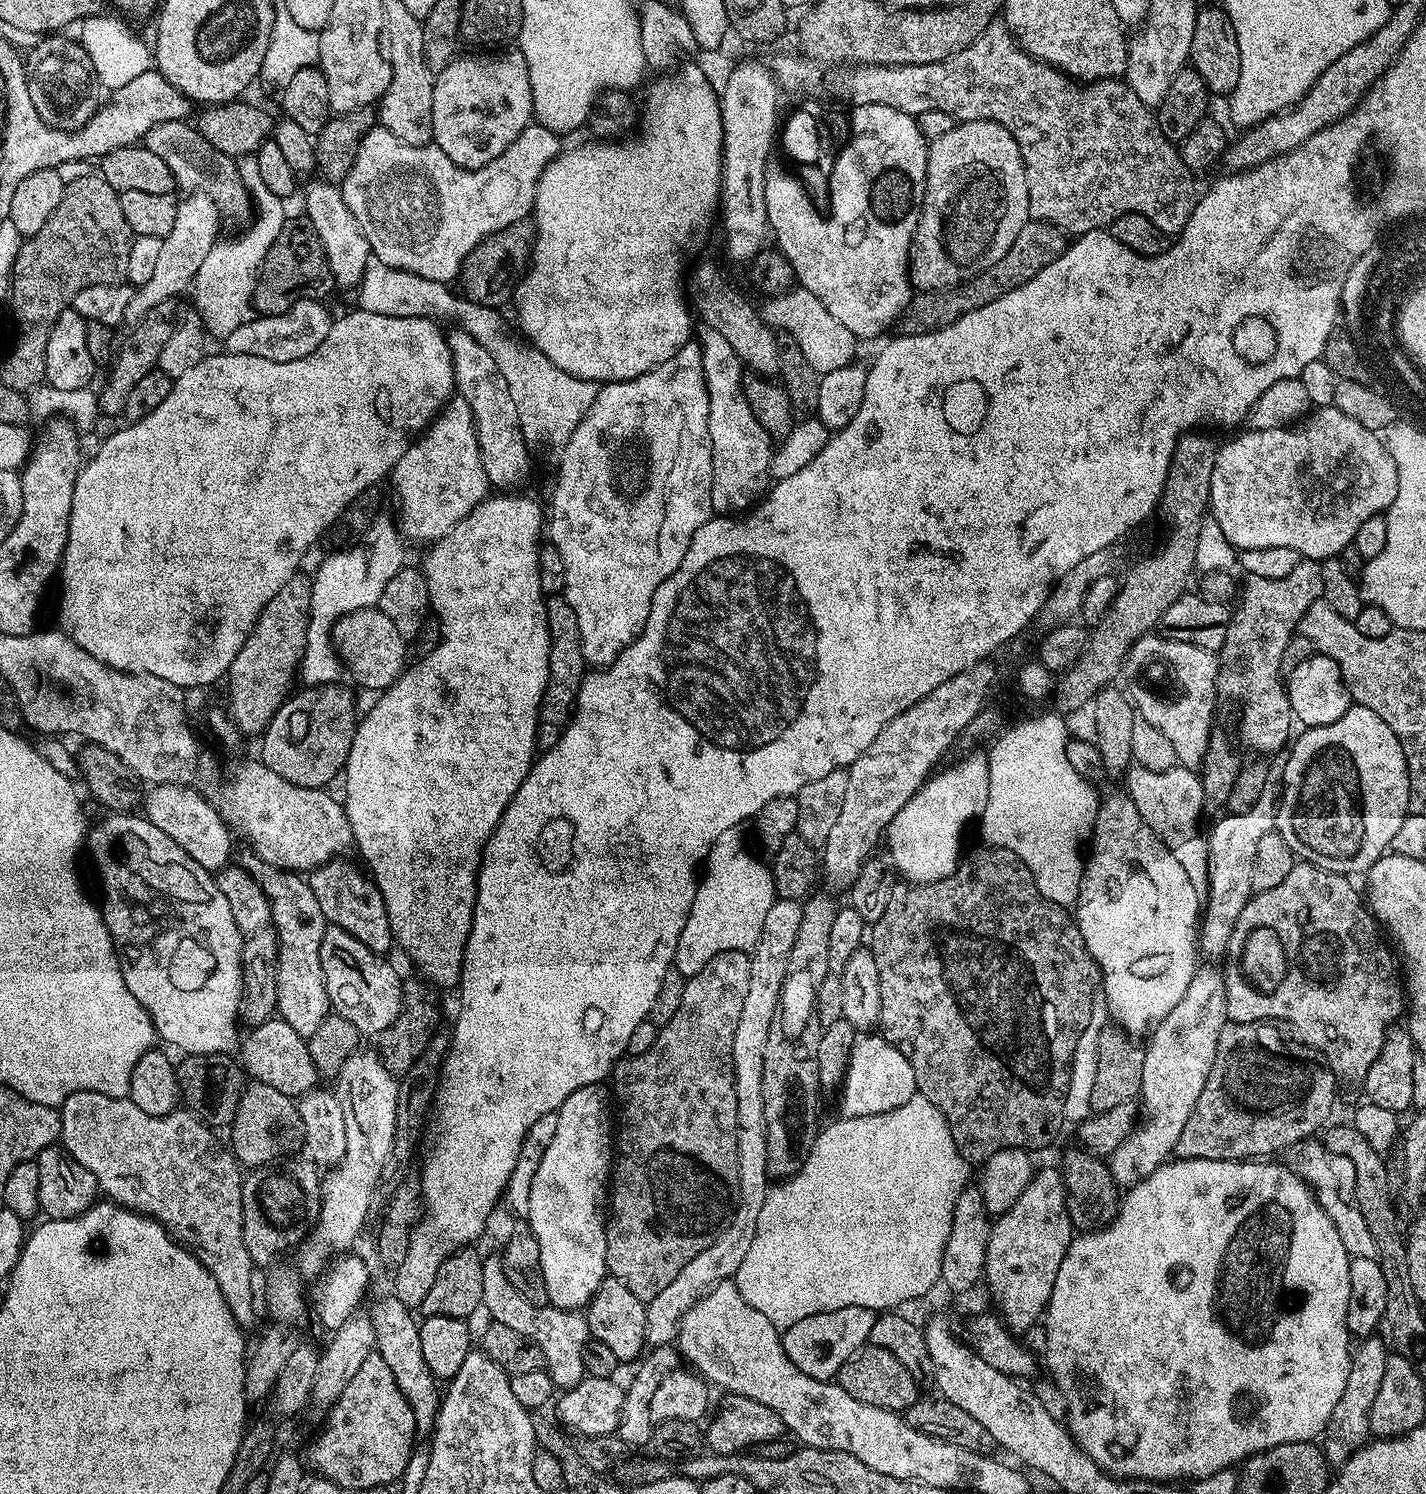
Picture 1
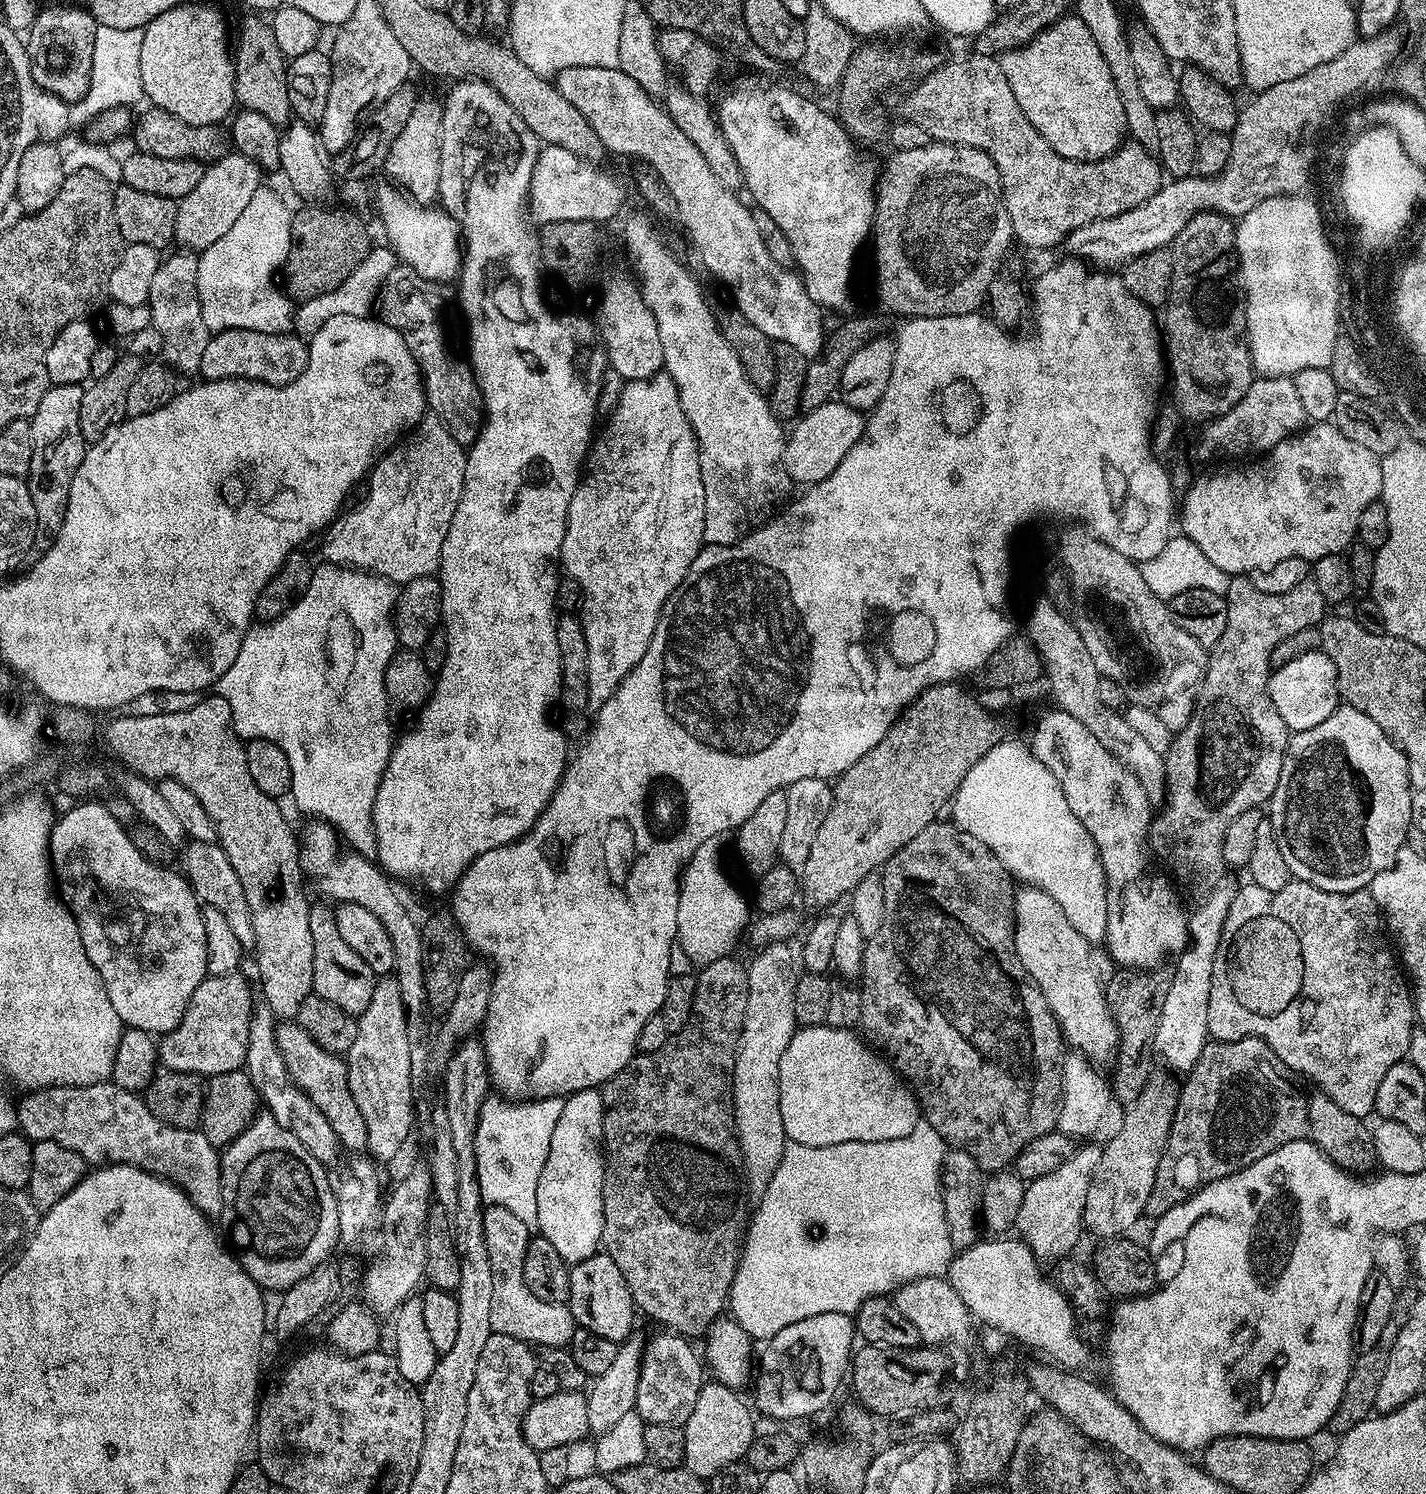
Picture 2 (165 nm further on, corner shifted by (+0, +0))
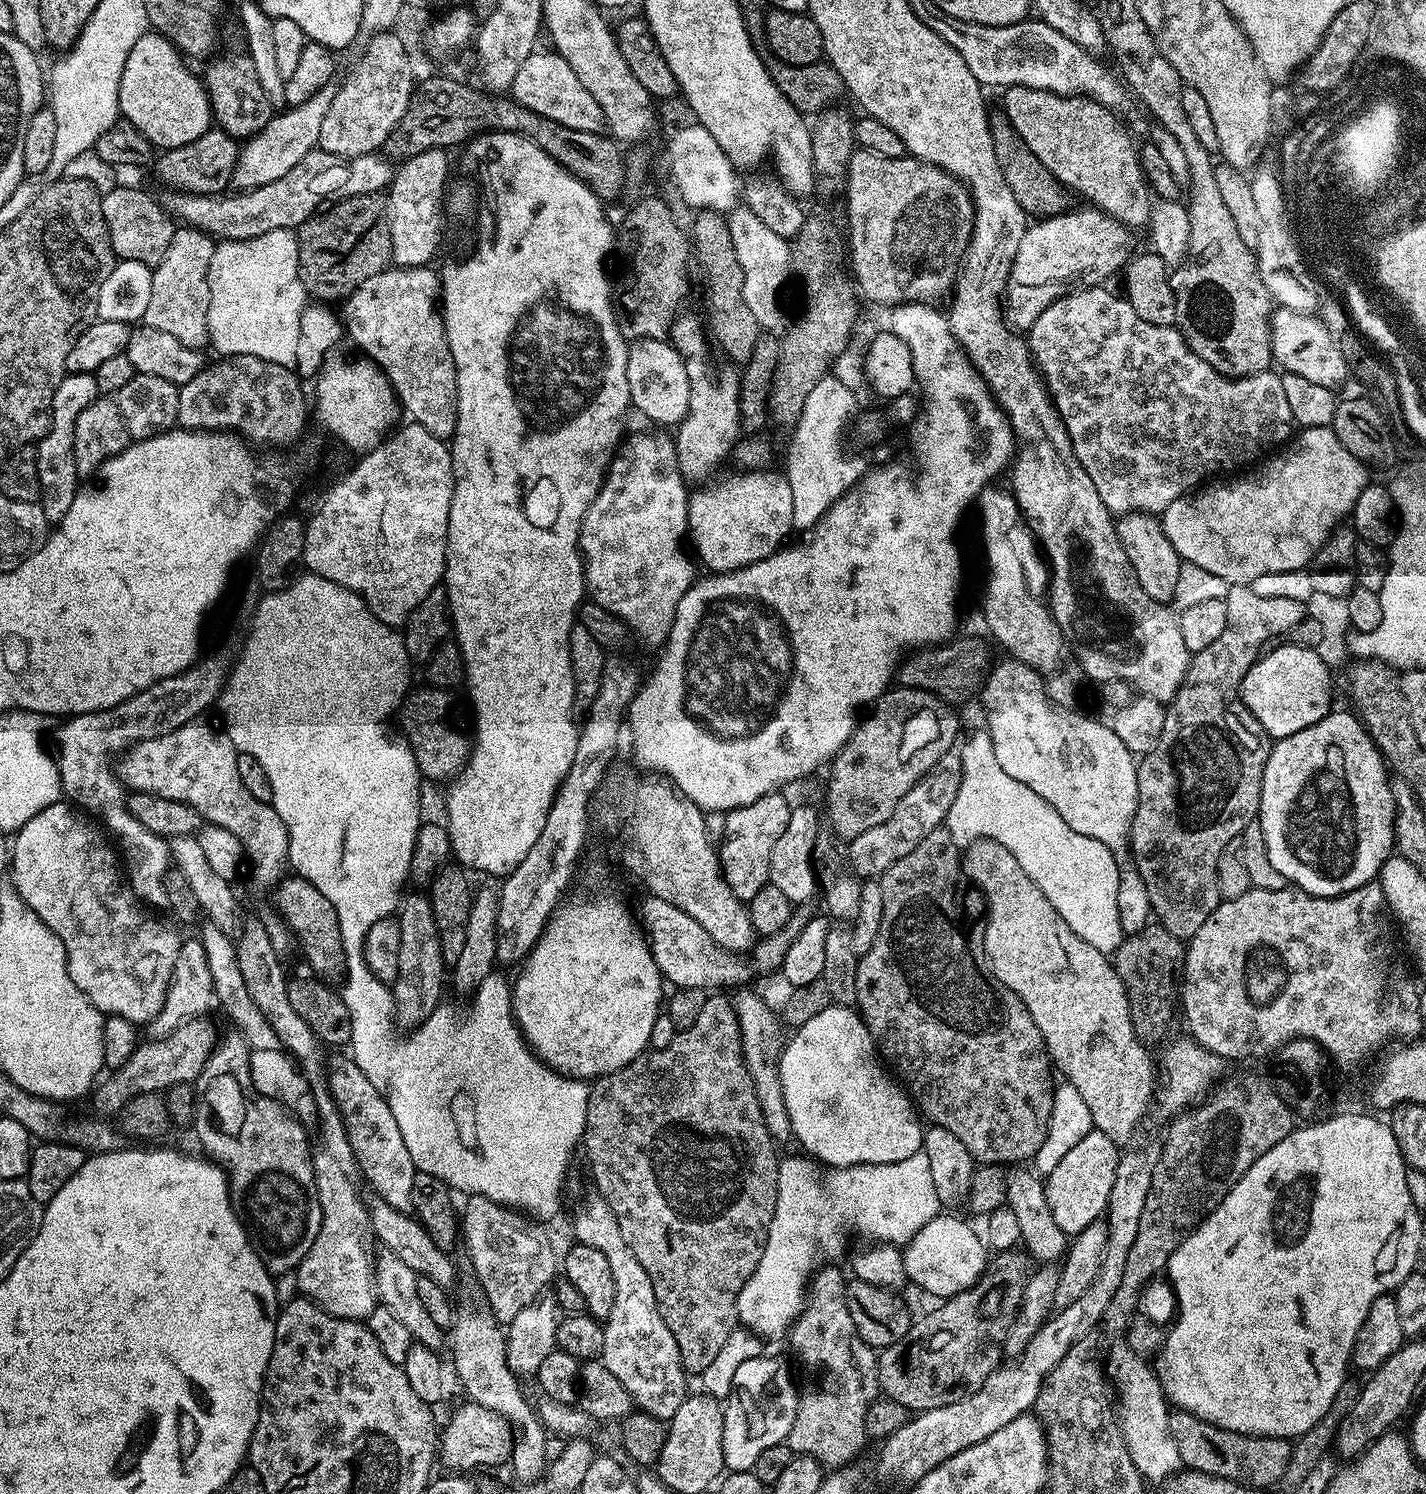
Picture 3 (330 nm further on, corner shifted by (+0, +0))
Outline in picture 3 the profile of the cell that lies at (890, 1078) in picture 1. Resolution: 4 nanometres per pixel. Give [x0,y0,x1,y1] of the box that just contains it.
[780,1006,924,1168]

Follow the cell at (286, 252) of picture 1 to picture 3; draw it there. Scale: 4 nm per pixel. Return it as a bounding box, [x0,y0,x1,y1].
[296,192,393,302]

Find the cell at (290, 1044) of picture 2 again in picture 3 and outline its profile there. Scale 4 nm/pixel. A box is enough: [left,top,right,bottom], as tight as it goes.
[326,1058,417,1214]

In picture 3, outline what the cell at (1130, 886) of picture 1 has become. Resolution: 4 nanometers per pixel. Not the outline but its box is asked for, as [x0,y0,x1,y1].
[982,658,1152,934]

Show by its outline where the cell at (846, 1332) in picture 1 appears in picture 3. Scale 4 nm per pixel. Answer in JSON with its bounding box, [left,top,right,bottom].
[722,1354,798,1472]

